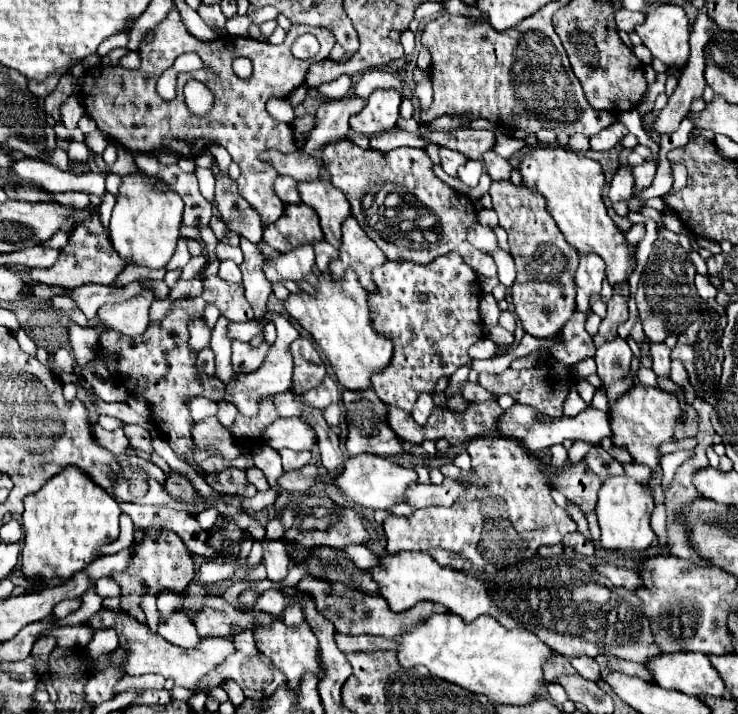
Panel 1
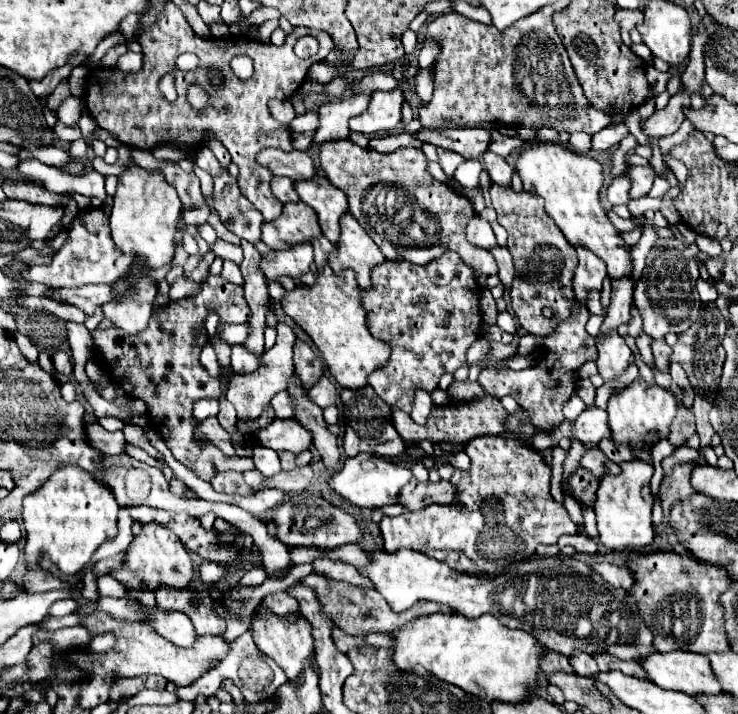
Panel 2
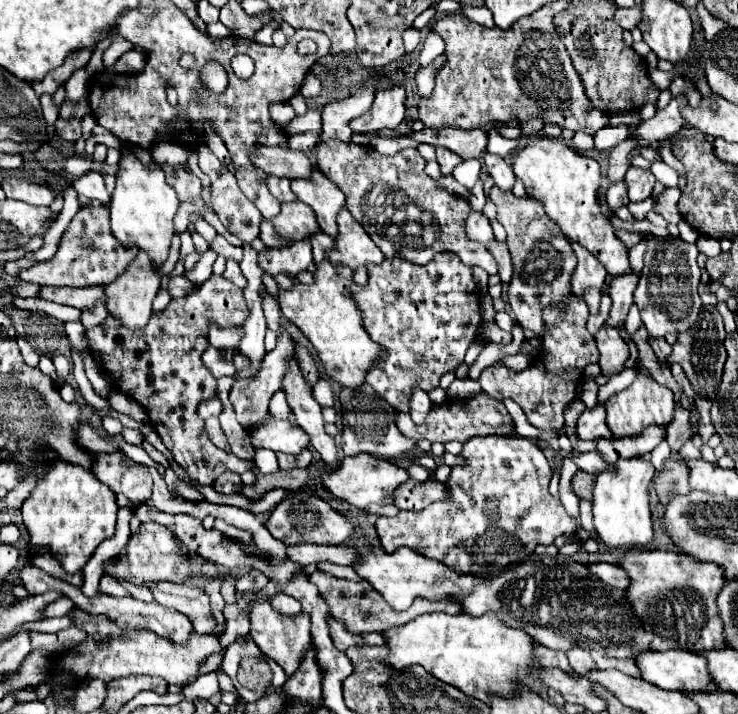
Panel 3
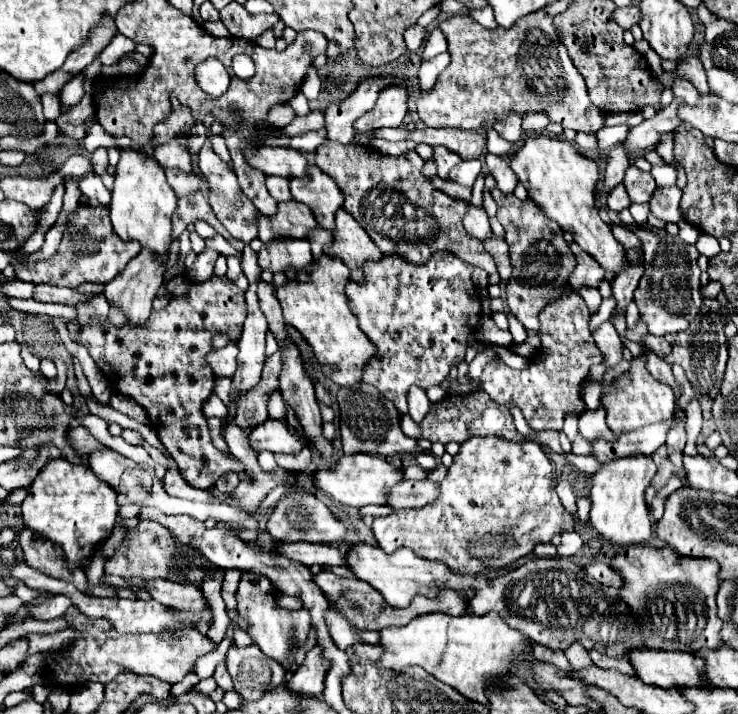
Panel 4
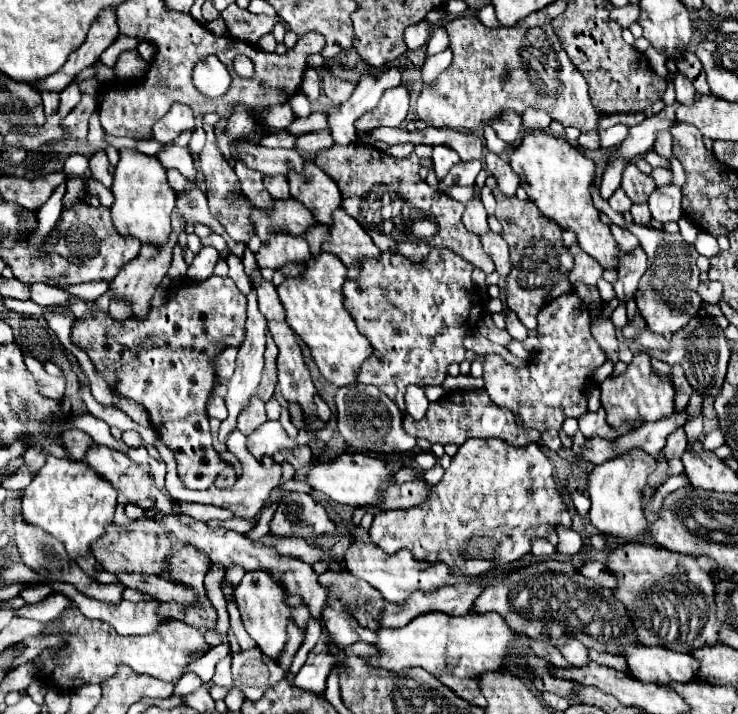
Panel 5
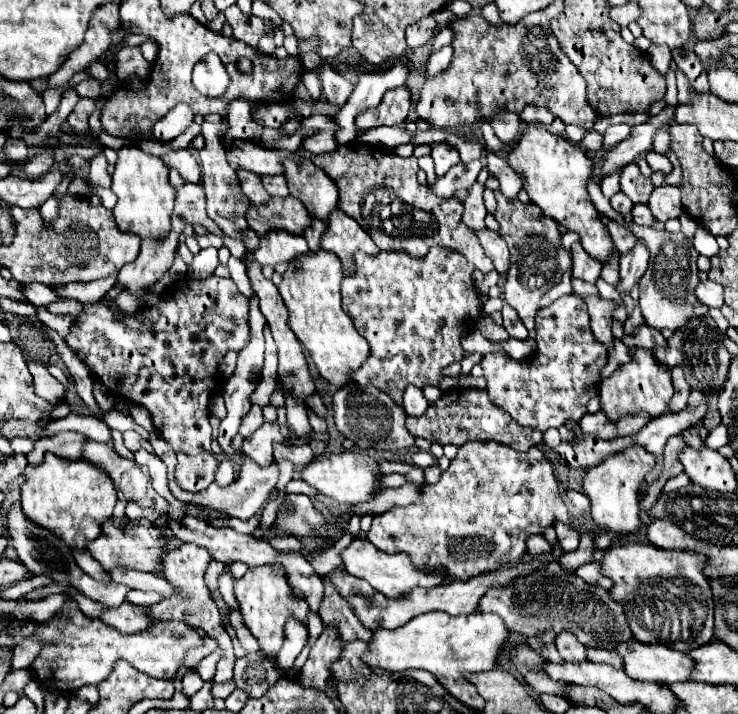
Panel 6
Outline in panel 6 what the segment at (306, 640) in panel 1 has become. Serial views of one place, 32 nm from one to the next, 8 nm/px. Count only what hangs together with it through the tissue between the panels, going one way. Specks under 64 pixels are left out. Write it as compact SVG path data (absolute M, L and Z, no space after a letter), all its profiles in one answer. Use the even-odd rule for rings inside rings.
M280 564L249 568L242 580L234 584L234 592L236 592L236 600L244 618L244 626L258 640L262 654L268 654L272 658L276 658L278 650L284 644L286 620L294 616L298 622L306 622L308 612L310 612L306 600L294 600L293 591L287 583L284 568Z

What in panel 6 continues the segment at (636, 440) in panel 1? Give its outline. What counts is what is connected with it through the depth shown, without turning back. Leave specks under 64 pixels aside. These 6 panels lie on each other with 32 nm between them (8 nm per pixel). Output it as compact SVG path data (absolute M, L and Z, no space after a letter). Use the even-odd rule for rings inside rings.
M634 350L632 360L622 366L622 370L616 370L610 378L600 382L600 404L606 412L610 422L618 422L624 416L634 416L638 412L646 412L652 420L668 414L670 406L668 402L674 396L670 372L658 366L658 360L652 356L650 350Z

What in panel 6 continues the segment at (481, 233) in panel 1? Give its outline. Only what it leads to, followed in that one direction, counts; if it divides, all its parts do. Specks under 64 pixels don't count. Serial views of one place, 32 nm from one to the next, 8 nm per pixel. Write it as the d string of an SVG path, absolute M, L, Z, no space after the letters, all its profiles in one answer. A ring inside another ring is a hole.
M476 182L476 184L470 188L470 196L468 196L466 202L464 202L464 216L462 216L462 220L464 220L464 224L466 224L470 230L474 230L474 232L486 228L484 218L486 218L488 212L486 212L484 202L482 202L482 190L484 190L484 186Z

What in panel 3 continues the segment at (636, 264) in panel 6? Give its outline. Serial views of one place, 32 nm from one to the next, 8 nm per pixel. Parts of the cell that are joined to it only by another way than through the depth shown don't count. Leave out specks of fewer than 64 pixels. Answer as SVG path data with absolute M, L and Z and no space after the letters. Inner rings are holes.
M634 272L612 278L612 282L610 282L612 308L610 308L610 316L606 320L606 326L618 328L620 324L626 322L628 308L632 306L632 292L634 292L636 284L638 284L638 276Z

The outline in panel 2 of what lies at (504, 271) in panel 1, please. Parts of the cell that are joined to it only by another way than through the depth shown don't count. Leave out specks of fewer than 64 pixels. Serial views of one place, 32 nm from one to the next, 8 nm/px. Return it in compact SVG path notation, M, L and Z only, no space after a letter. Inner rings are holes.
M496 246L494 250L492 250L492 256L496 258L496 264L498 264L498 278L500 278L500 282L504 284L504 286L510 286L512 284L512 280L514 280L514 262L512 262L512 256L510 256L510 252L506 250L506 248L500 248L500 246Z

